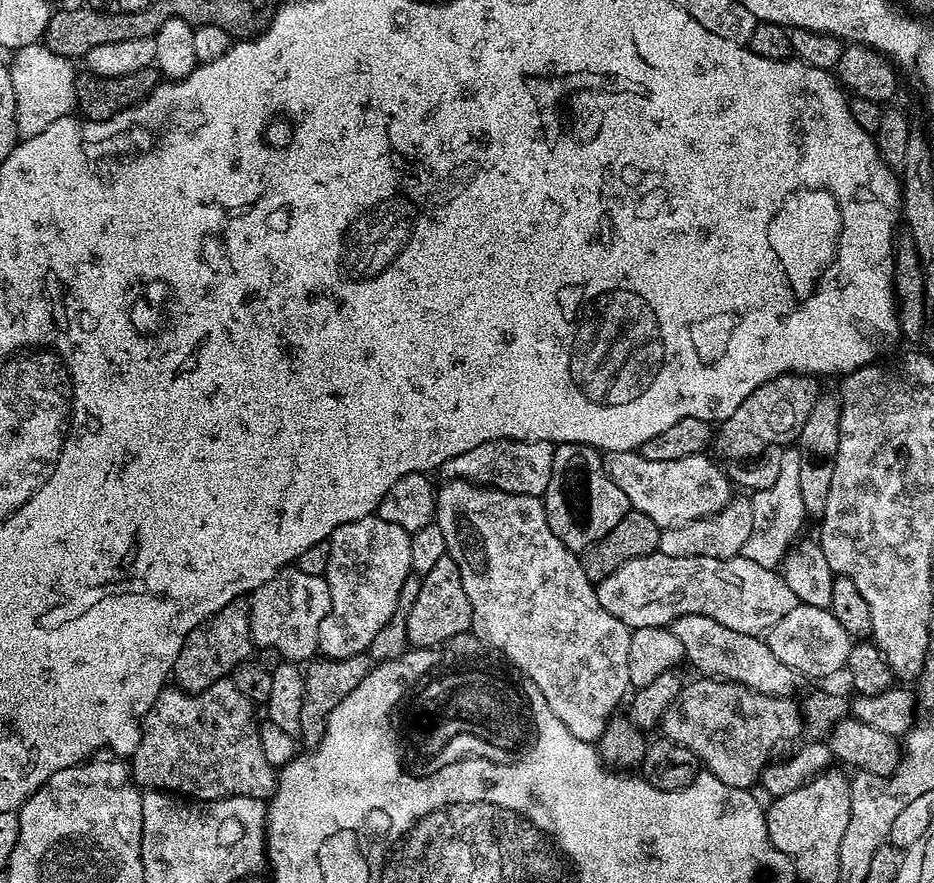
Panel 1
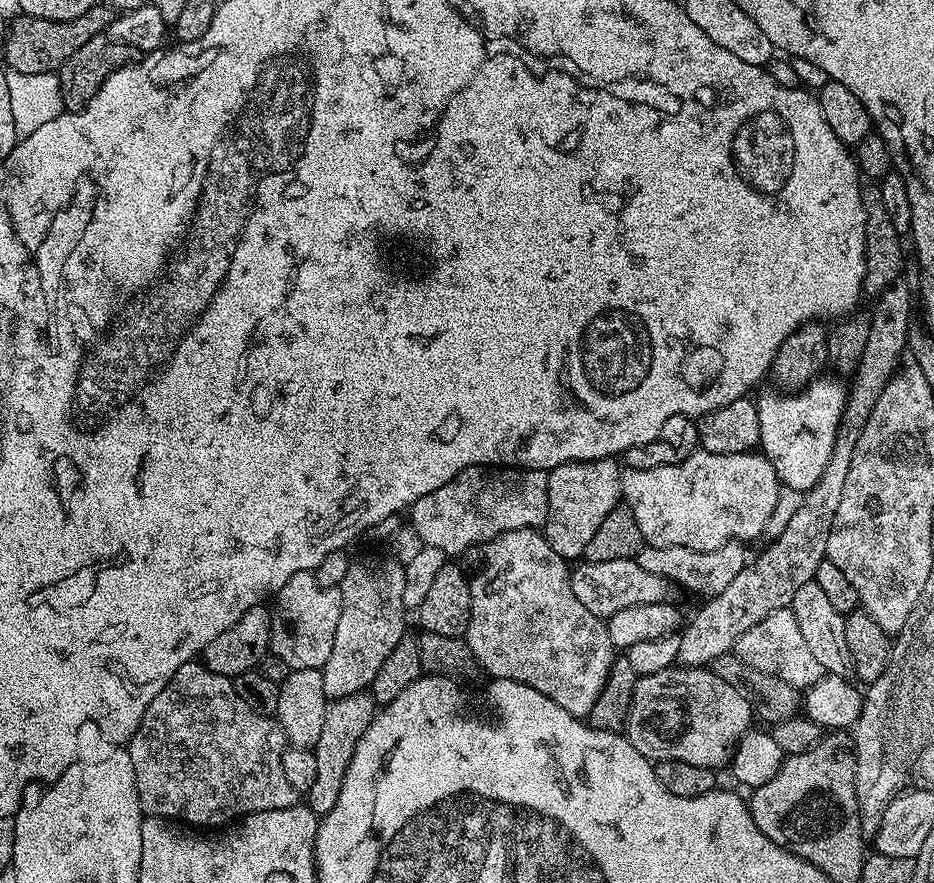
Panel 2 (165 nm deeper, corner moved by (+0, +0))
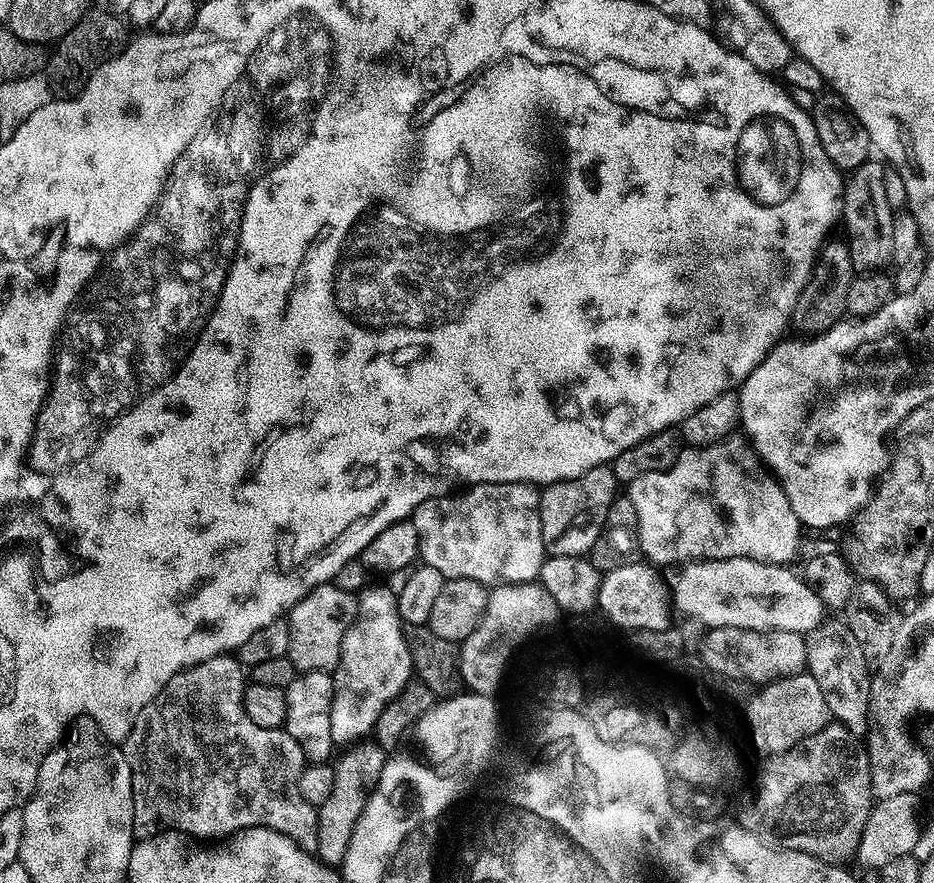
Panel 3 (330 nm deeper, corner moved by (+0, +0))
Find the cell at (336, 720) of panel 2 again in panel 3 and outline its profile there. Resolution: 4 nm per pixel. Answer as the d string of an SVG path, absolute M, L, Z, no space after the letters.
M360 742L349 747L348 752L334 764L334 790L330 790L330 798L318 806L316 813L316 847L315 855L321 864L340 866L344 863L346 846L350 842L350 834L362 814L368 794L380 776L382 752L375 743Z

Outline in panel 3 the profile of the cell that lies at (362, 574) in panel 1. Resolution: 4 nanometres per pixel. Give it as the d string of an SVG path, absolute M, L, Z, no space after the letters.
M383 583L371 584L361 588L355 597L354 615L342 638L340 660L332 676L330 734L336 746L348 746L367 737L364 735L376 727L378 714L414 674L408 640L396 609L396 595Z

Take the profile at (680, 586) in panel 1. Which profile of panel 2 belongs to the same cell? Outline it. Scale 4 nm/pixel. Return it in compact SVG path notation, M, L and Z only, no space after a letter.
M635 559L614 562L580 562L571 569L570 579L574 598L590 610L590 614L601 618L619 616L625 610L635 610L643 604L663 604L669 599L669 581L658 574L642 570Z

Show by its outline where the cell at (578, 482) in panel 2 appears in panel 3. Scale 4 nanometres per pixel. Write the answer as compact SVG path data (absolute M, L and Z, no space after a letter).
M611 467L586 470L578 478L559 480L547 485L540 492L540 525L542 542L548 556L584 556L591 553L598 534L602 534L602 522L606 522L606 510L618 495L618 481Z

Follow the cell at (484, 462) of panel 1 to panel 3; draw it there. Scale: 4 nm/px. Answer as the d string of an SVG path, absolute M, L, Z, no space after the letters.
M474 484L447 496L435 496L422 502L414 509L410 519L418 534L419 559L451 580L474 578L485 586L501 582L525 584L539 575L546 559L540 525L540 492L534 484Z

